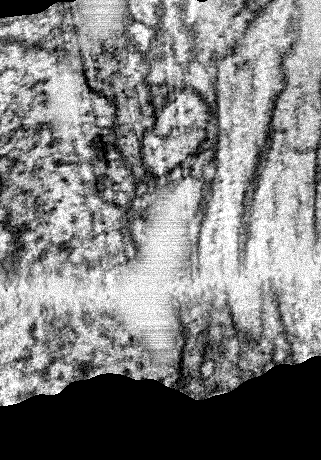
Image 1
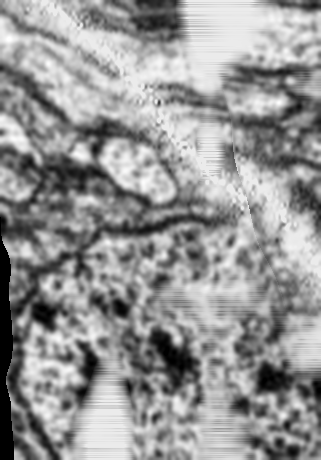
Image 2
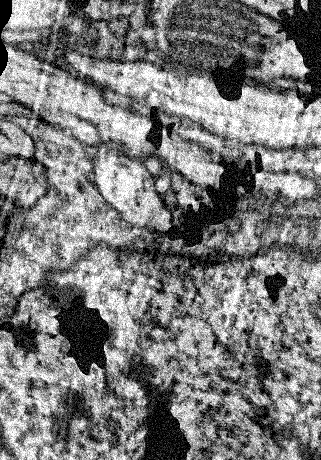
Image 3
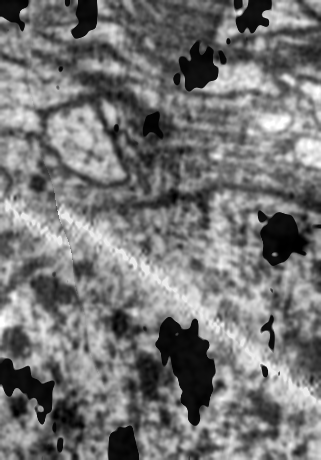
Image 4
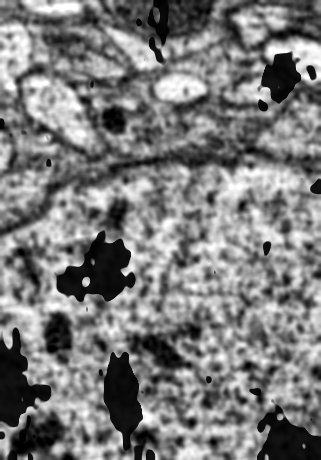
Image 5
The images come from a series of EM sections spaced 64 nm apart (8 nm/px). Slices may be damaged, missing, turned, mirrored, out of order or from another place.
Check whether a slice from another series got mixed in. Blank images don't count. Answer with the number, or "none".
none

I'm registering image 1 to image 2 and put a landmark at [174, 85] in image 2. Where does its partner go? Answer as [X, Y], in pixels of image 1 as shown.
[263, 180]

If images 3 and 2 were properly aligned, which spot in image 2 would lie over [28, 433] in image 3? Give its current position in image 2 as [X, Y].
[53, 416]

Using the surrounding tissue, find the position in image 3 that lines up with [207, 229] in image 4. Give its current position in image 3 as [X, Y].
[248, 286]

